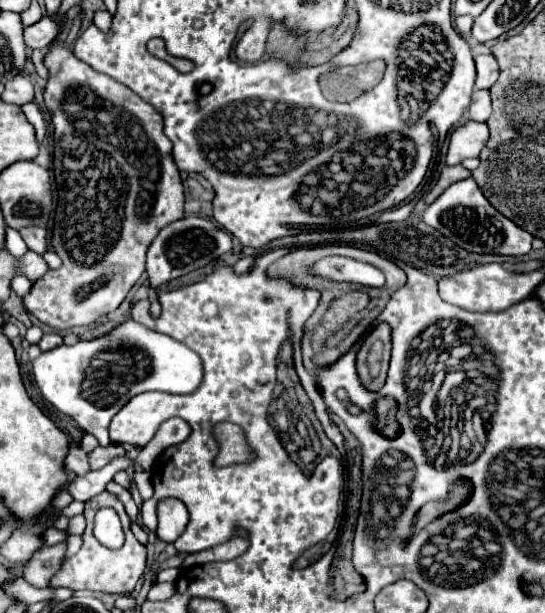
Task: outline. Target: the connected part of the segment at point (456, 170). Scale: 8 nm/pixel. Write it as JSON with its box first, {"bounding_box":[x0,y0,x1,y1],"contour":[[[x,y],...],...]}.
{"bounding_box":[424,166,470,204],"contour":[[[444,166],[444,170],[442,170],[442,174],[440,174],[440,178],[438,178],[438,182],[436,182],[436,186],[430,190],[430,194],[424,198],[424,202],[426,204],[432,204],[450,184],[454,184],[454,182],[458,182],[458,180],[464,180],[464,178],[468,178],[470,176],[470,170],[466,170],[464,166]]]}

